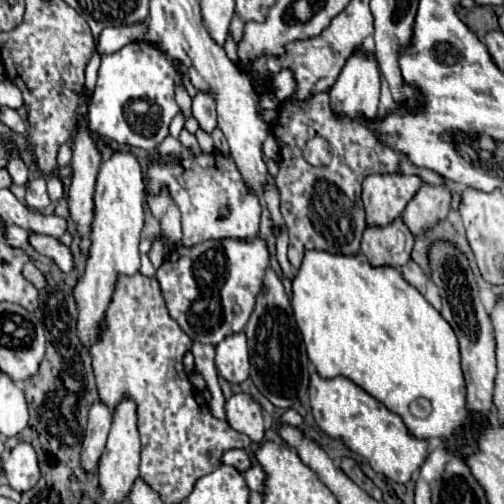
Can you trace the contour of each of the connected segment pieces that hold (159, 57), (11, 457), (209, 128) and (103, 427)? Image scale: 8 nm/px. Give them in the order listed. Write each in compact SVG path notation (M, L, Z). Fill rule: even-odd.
M137 41L125 45L113 55L101 57L99 79L87 113L91 133L113 139L121 147L157 151L163 139L169 137L169 125L177 113L179 105L175 101L175 67L161 49L151 43Z
M19 443L11 449L7 459L3 461L5 477L9 485L21 493L35 487L35 481L39 481L39 461L37 453L29 443Z
M197 93L197 97L193 99L193 117L197 119L199 127L205 131L205 133L213 133L217 129L217 113L215 113L215 101L211 95L207 93Z
M95 403L89 411L89 423L85 429L85 441L81 453L81 465L87 475L93 475L97 471L109 429L111 429L111 411L103 403Z

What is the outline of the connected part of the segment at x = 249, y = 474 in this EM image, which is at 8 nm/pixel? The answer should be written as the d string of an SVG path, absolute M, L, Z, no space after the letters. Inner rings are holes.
M255 459L251 461L251 465L253 467L243 473L245 481L247 481L247 485L249 485L251 491L257 491L257 493L263 495L263 469L259 469L259 463Z

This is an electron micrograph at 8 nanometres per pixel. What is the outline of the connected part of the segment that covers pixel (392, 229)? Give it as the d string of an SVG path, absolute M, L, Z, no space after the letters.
M395 219L389 227L367 227L361 241L361 253L375 267L403 267L411 261L413 243L415 239L405 223Z

